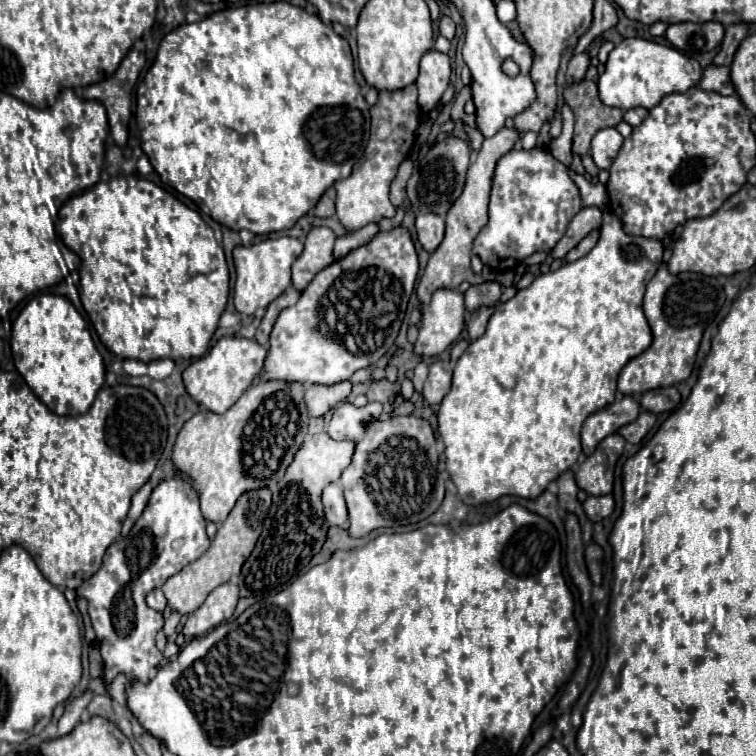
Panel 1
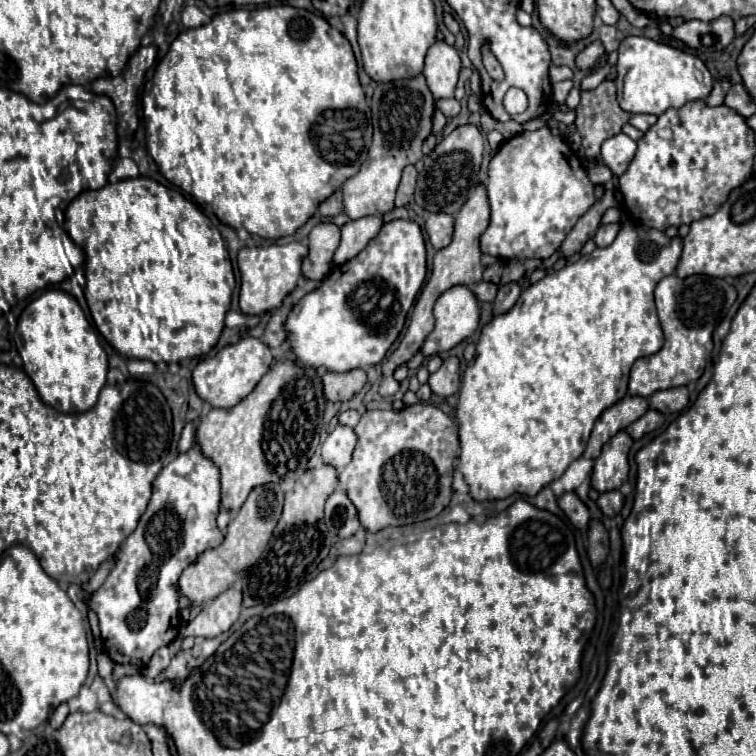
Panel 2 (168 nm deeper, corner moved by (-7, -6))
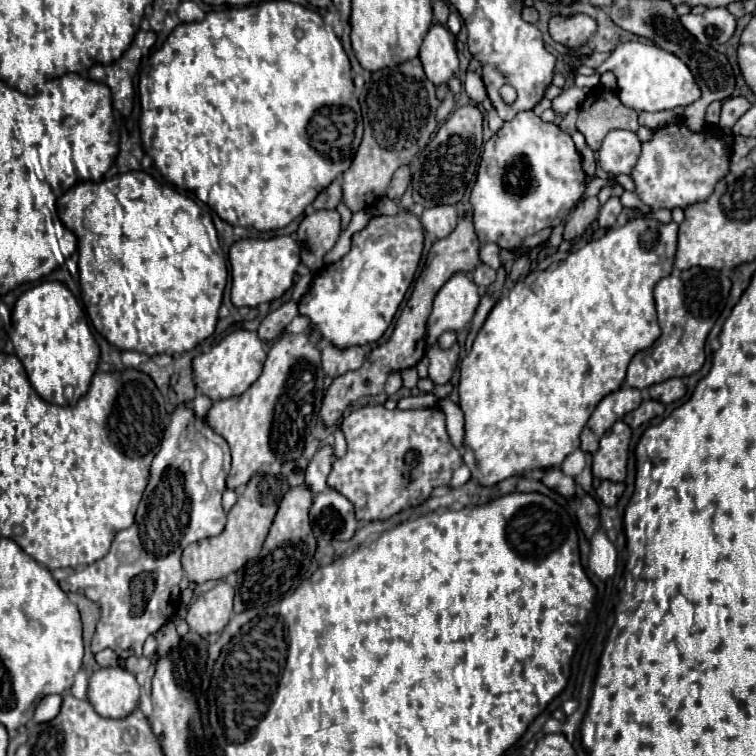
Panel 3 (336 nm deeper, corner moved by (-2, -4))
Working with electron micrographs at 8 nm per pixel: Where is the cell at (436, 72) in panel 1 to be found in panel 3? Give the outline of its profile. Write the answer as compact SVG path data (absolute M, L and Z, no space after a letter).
M431 25L423 45L419 59L423 63L425 75L429 81L435 85L447 83L453 93L461 91L461 81L457 81L459 75L459 59L457 59L457 49L453 43L453 35L445 25Z

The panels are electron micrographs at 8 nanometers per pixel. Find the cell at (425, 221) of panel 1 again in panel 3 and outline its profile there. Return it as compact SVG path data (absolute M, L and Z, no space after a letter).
M437 205L431 209L425 209L421 215L421 223L427 229L427 233L433 233L437 239L447 237L455 225L457 225L457 209L453 205Z

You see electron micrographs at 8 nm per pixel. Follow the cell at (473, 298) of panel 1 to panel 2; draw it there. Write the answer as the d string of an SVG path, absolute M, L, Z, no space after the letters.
M482 281L482 283L474 285L472 291L474 291L474 295L476 295L478 301L494 301L494 299L496 299L496 291L498 291L498 287L496 287L494 283L486 283L486 281Z

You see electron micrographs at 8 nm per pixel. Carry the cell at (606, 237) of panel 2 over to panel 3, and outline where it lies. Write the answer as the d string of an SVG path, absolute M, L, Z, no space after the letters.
M609 197L607 203L603 203L599 209L599 217L597 217L599 227L613 227L621 209L623 209L623 205L621 205L619 197Z

